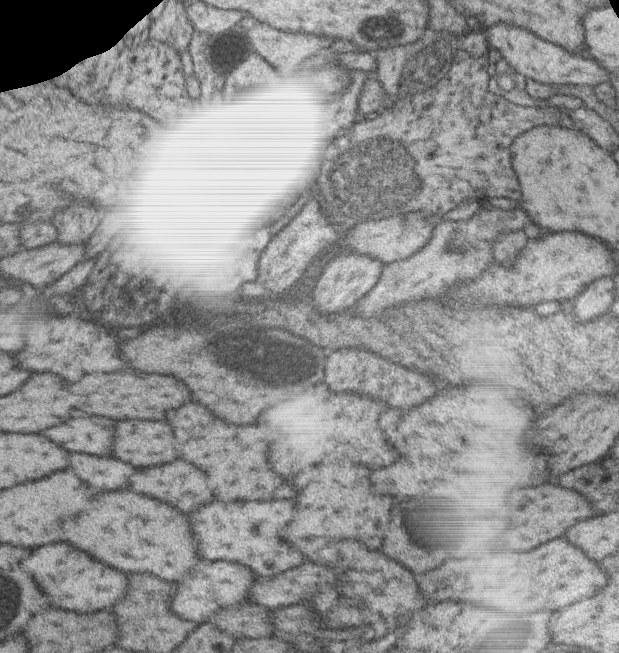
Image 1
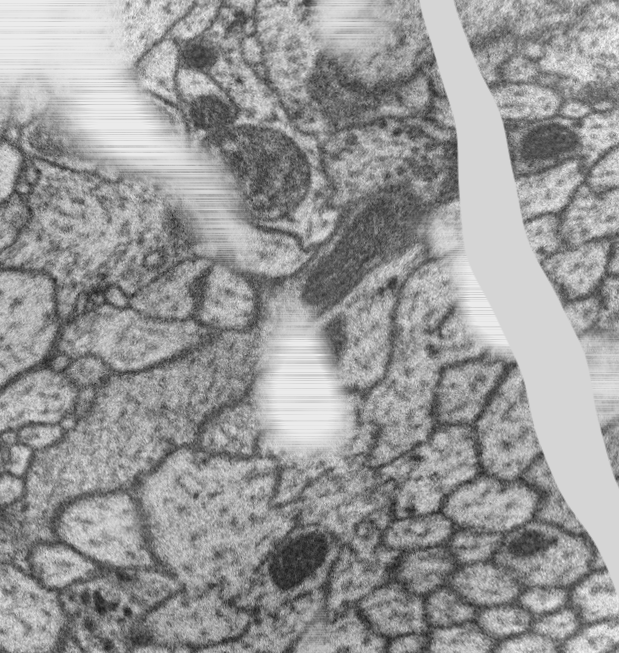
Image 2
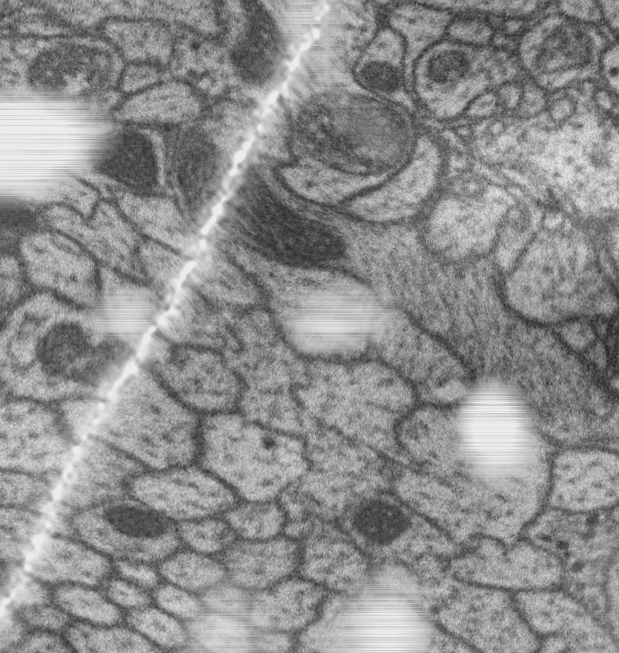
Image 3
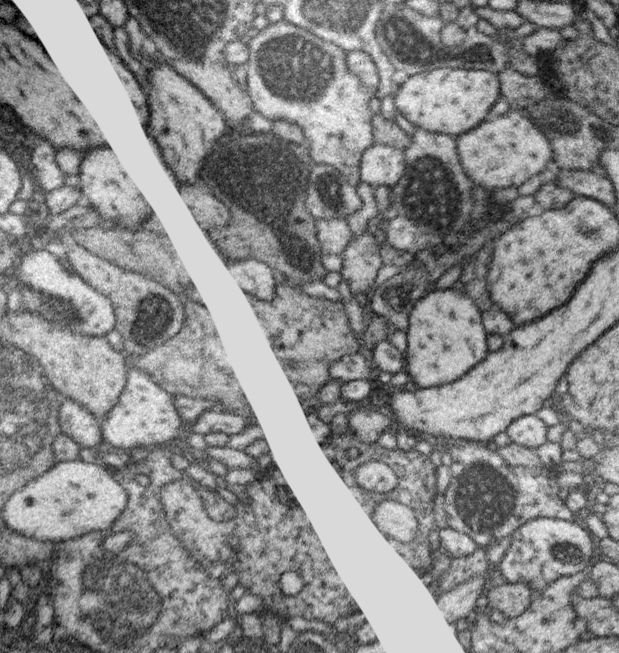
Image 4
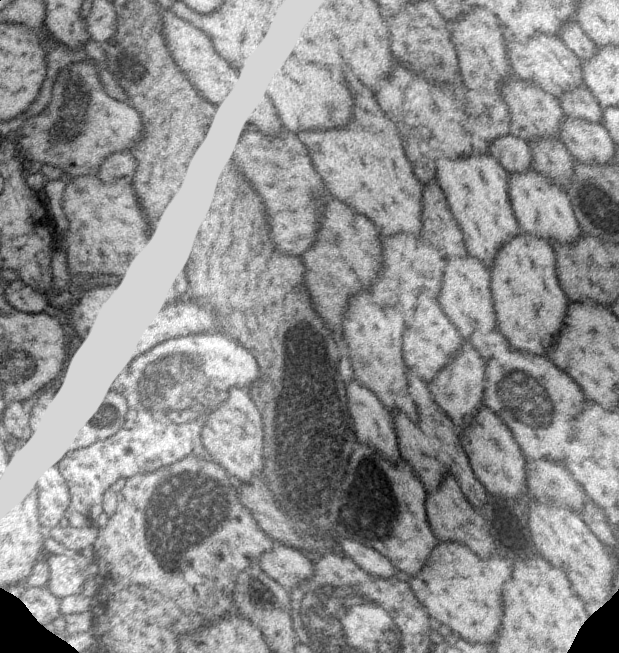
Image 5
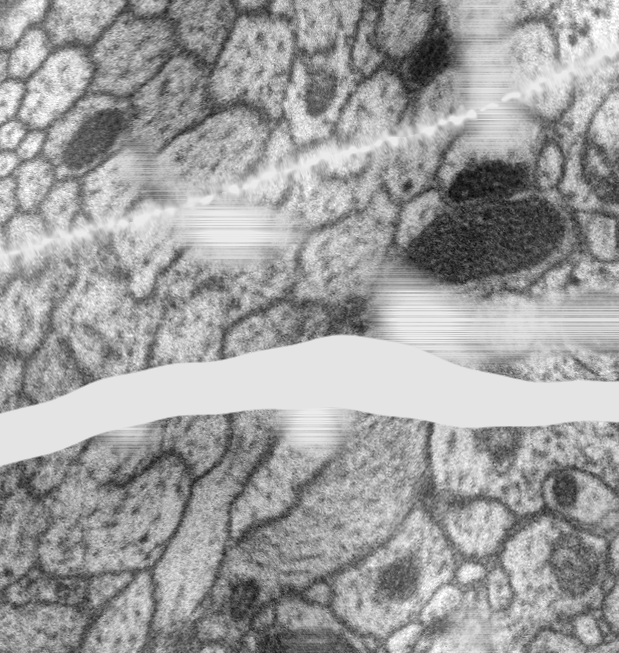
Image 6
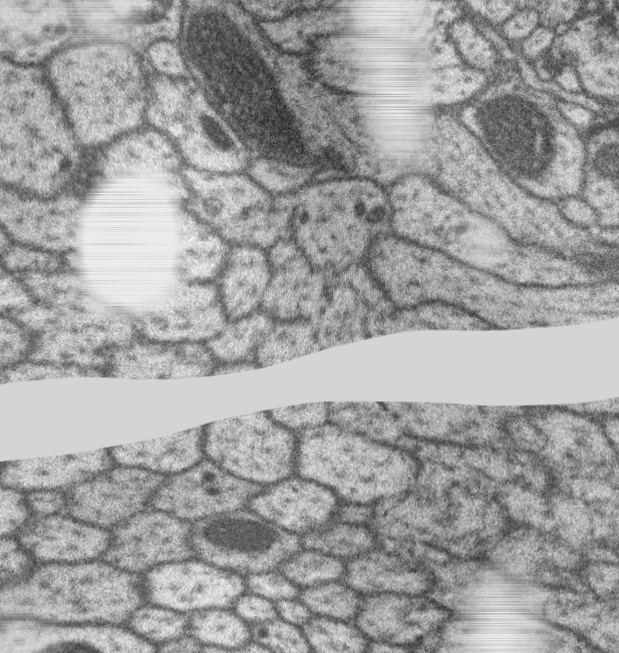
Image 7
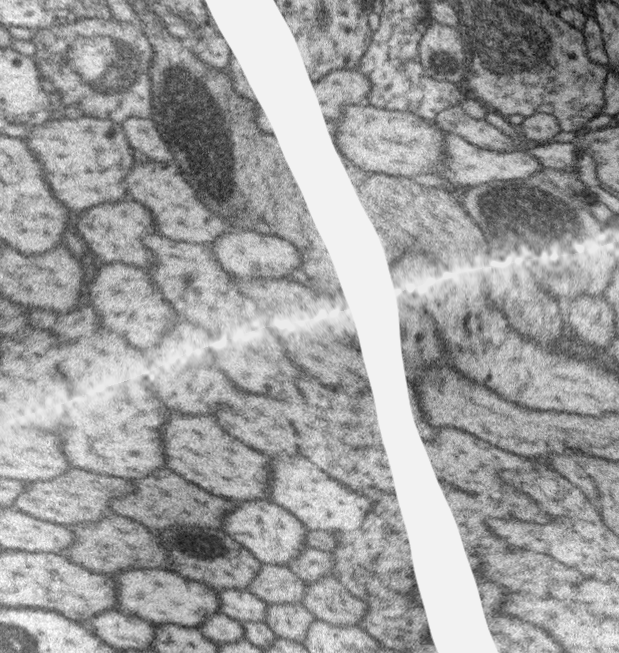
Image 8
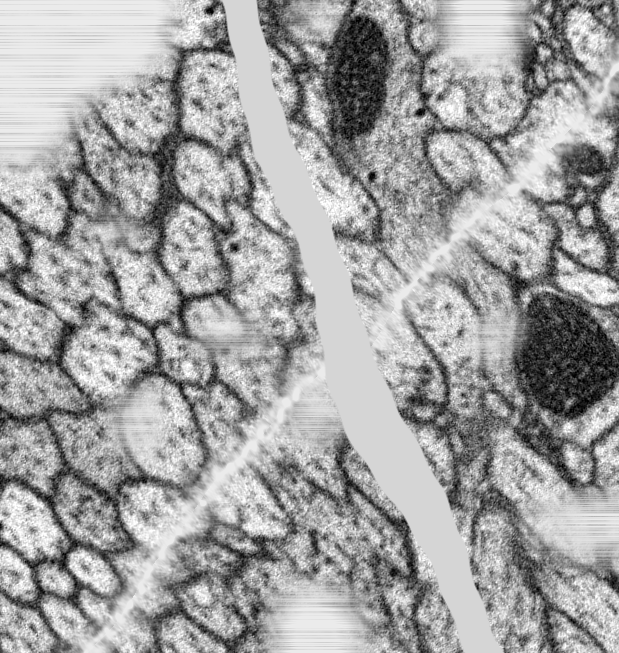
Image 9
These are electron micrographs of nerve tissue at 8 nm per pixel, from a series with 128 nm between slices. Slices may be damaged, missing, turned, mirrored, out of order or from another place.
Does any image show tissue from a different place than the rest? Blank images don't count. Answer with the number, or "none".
4

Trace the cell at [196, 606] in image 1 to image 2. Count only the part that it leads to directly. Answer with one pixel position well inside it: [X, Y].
[484, 504]

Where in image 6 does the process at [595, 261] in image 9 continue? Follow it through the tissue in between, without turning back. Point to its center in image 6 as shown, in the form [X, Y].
[480, 529]

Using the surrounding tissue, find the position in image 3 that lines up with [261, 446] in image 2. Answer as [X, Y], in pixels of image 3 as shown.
[394, 396]

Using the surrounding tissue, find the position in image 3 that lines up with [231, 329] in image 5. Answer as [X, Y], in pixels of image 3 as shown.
[374, 205]

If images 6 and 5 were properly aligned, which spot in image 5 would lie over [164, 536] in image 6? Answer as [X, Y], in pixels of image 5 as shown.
[228, 39]

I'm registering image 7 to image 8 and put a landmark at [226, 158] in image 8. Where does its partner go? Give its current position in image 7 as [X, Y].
[261, 80]

